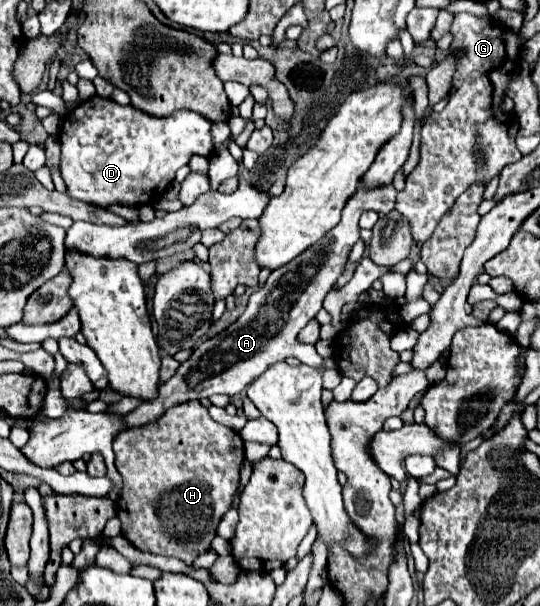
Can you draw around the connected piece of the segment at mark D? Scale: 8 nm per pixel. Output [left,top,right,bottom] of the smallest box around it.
[58,96,214,208]

